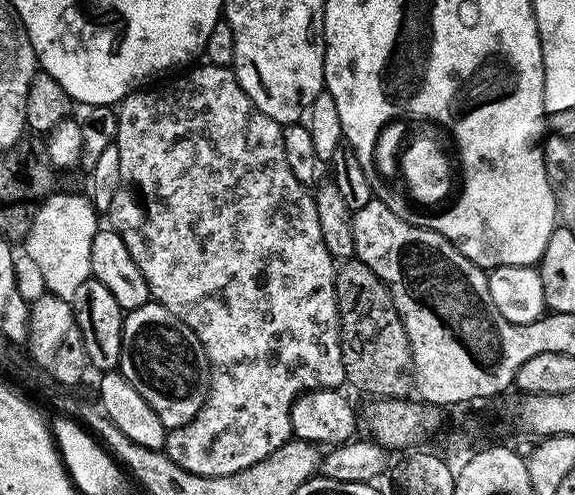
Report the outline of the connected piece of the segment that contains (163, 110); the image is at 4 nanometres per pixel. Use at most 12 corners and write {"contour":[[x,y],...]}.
{"contour":[[234,69],[117,106],[110,229],[201,340],[162,451],[292,441],[346,383],[336,259]]}

